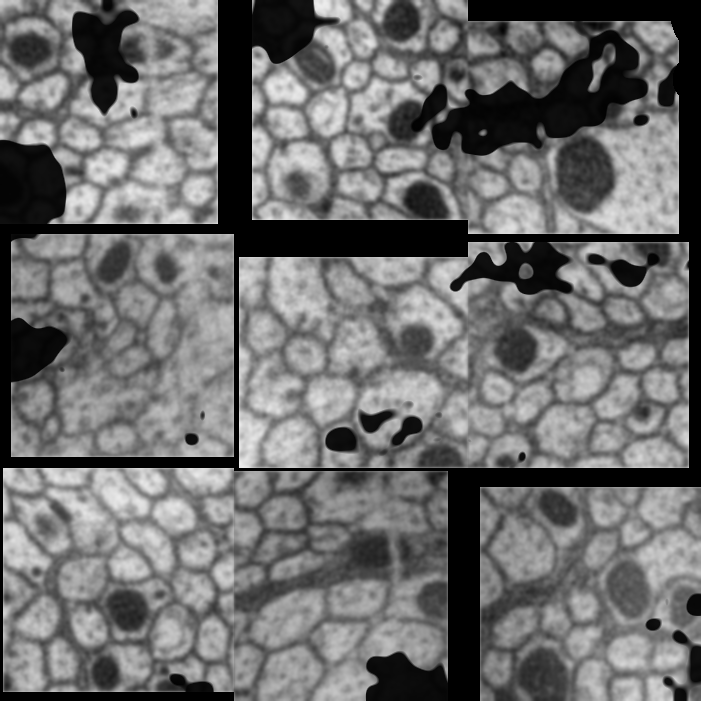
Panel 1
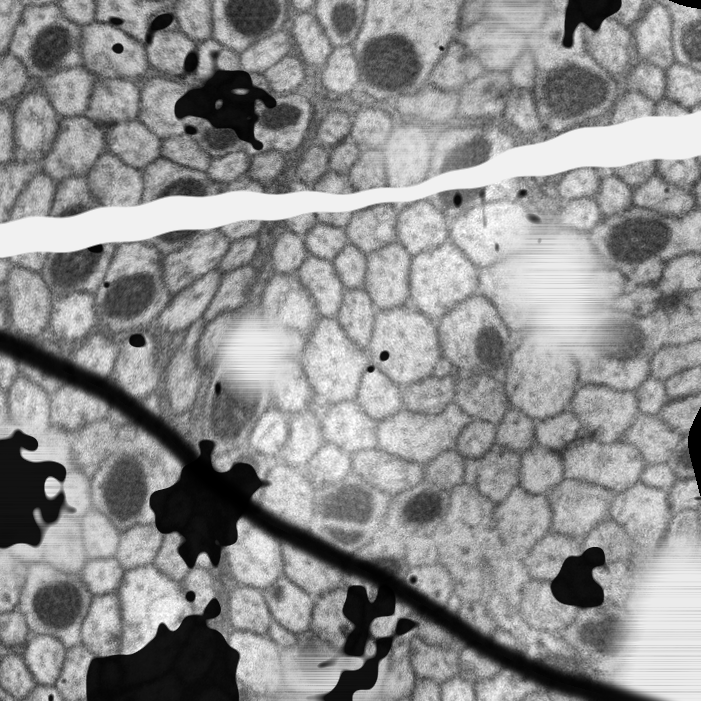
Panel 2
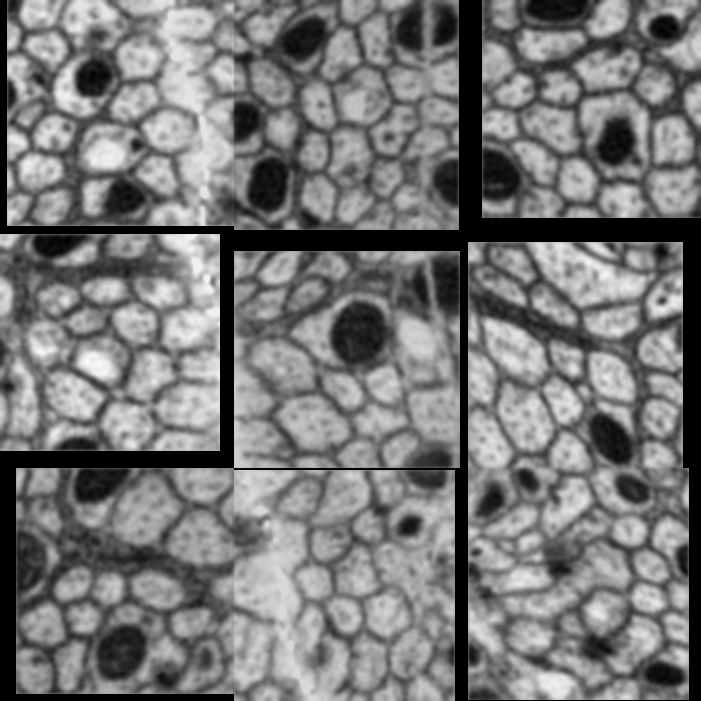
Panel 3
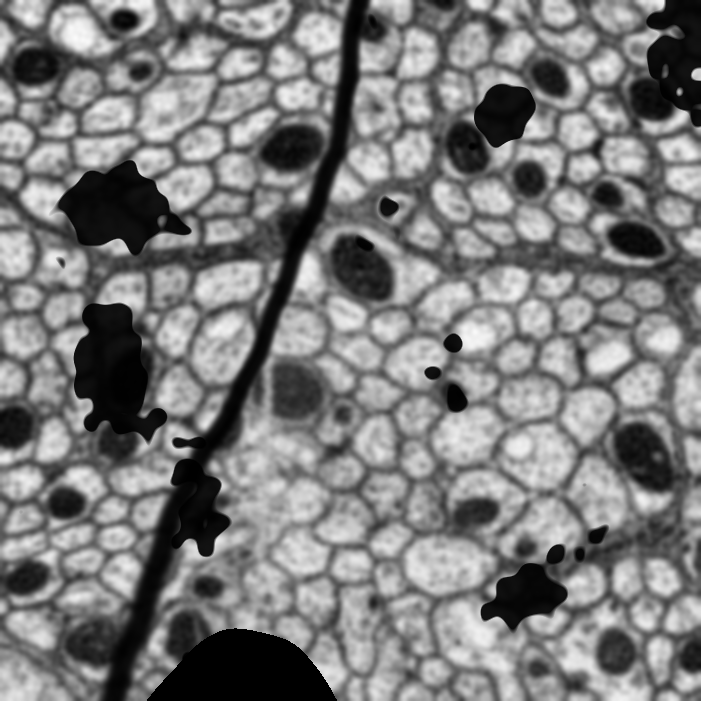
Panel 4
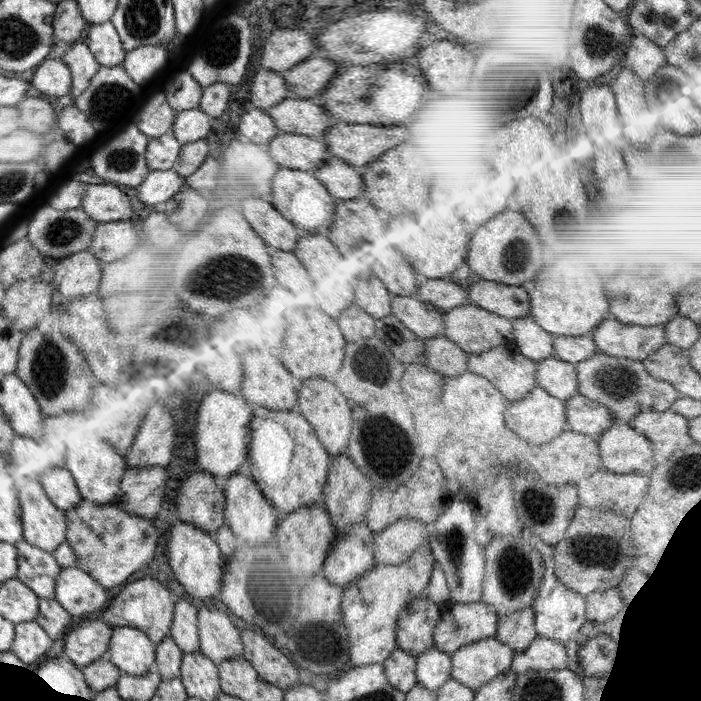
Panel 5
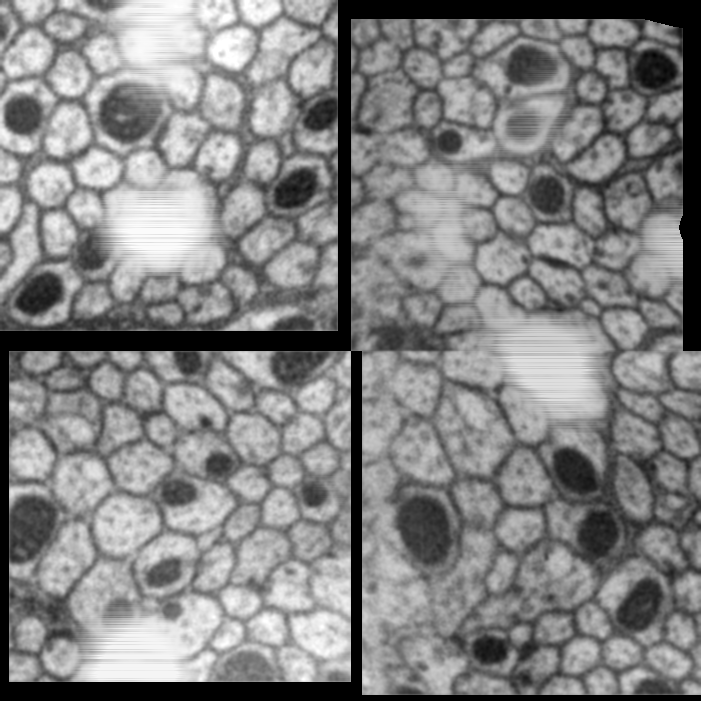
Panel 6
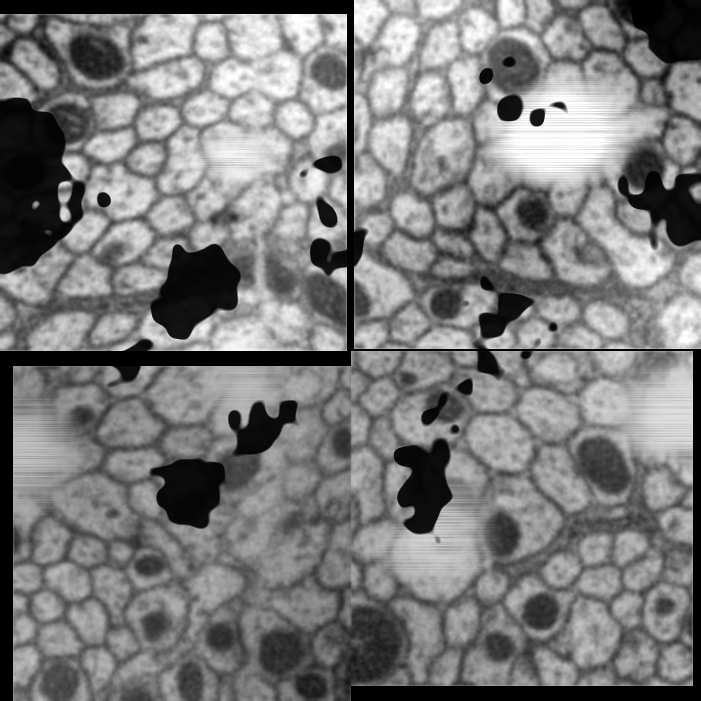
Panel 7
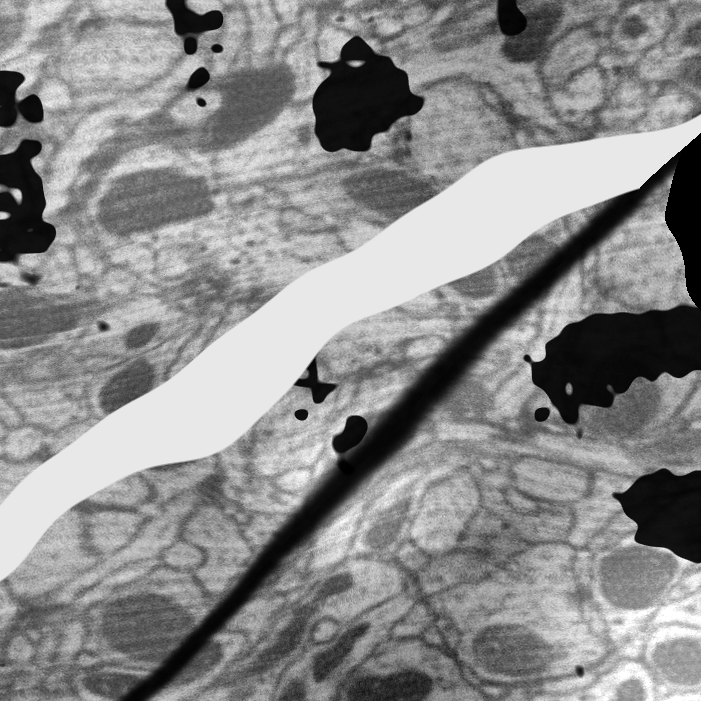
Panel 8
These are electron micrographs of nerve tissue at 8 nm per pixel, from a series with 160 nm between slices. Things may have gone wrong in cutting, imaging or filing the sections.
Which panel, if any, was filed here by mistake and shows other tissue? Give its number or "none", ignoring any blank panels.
8

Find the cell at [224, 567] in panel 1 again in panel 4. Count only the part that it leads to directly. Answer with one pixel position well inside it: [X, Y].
[606, 69]

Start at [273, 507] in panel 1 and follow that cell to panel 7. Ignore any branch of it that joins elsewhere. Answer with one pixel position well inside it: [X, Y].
[168, 216]

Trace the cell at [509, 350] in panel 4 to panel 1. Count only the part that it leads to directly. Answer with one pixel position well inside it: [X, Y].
[647, 419]

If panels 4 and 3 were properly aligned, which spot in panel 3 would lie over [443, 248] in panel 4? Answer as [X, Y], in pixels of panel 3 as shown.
[288, 303]

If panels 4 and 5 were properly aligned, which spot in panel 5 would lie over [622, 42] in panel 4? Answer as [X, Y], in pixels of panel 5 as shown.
[93, 25]

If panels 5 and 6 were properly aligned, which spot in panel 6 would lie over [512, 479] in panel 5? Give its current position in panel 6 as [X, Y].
[404, 674]

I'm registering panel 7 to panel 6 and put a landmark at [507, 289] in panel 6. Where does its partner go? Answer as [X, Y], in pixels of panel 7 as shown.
[107, 226]

